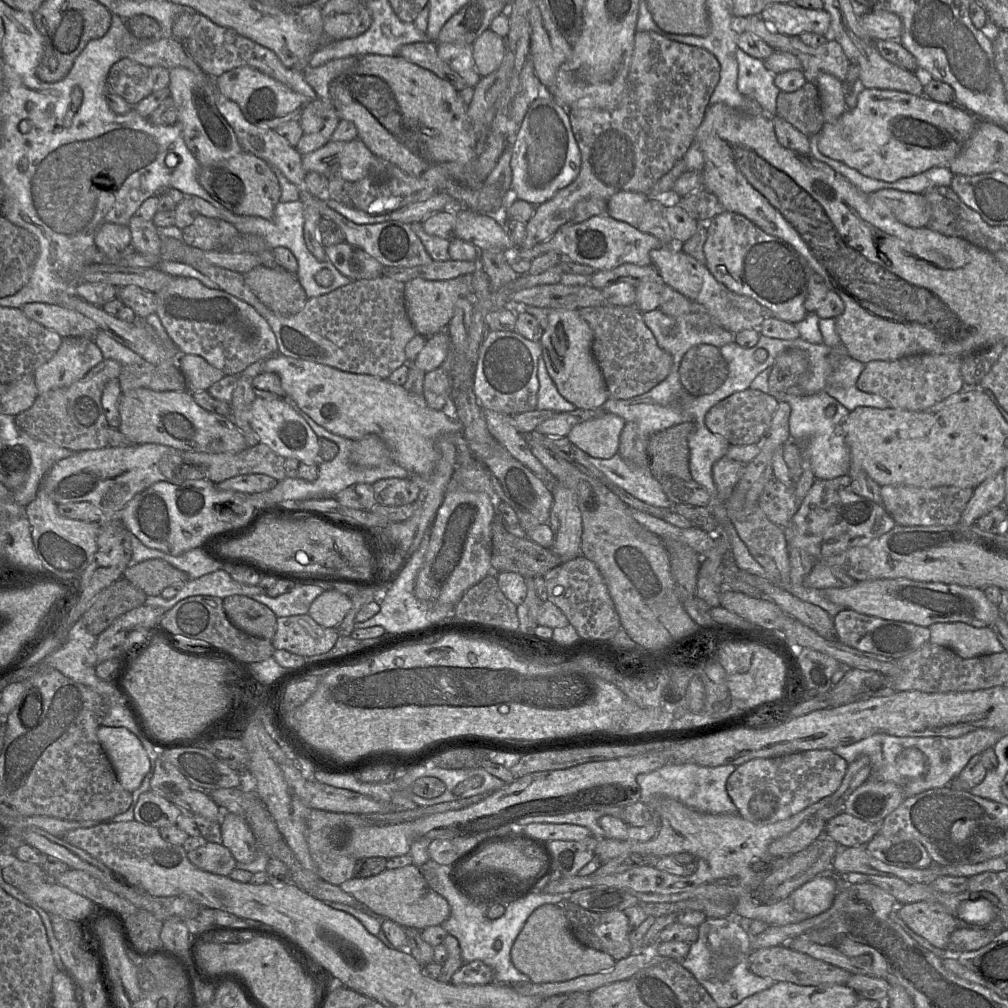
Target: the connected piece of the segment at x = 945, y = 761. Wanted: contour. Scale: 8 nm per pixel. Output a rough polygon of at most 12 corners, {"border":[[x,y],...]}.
{"border":[[879,732],[833,751],[908,798],[948,786],[1005,732],[958,737]]}

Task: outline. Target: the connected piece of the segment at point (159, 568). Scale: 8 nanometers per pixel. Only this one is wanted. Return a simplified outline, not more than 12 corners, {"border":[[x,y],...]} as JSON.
{"border":[[160,559],[129,565],[123,578],[148,596],[190,580]]}

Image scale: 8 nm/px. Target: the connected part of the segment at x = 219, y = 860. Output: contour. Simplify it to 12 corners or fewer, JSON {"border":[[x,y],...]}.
{"border":[[211,842],[188,852],[195,867],[229,876],[237,863]]}

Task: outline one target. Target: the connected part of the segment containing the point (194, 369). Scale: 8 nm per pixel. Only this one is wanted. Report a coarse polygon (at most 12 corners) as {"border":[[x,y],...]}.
{"border":[[181,354],[177,366],[190,393],[225,375],[201,356]]}

